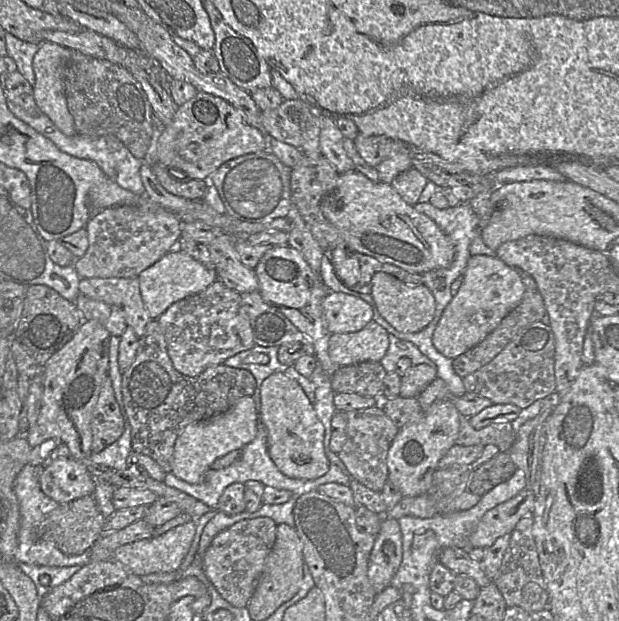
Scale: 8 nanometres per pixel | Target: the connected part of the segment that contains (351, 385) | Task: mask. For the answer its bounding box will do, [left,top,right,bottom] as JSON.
[331,361,386,398]

